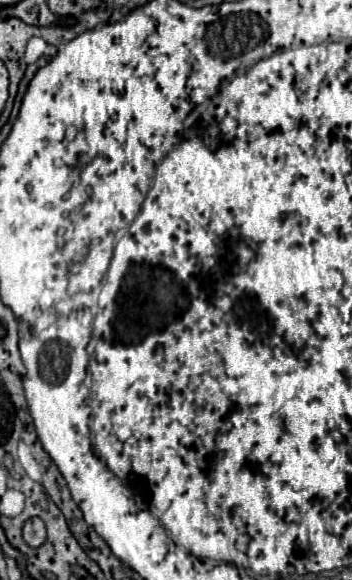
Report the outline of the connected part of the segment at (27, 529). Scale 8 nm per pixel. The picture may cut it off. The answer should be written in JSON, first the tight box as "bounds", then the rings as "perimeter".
{"bounds":[23,517,47,547],"perimeter":[[[33,517],[25,523],[23,527],[23,539],[29,547],[39,547],[45,543],[47,533],[45,533],[45,523],[39,517]]]}

